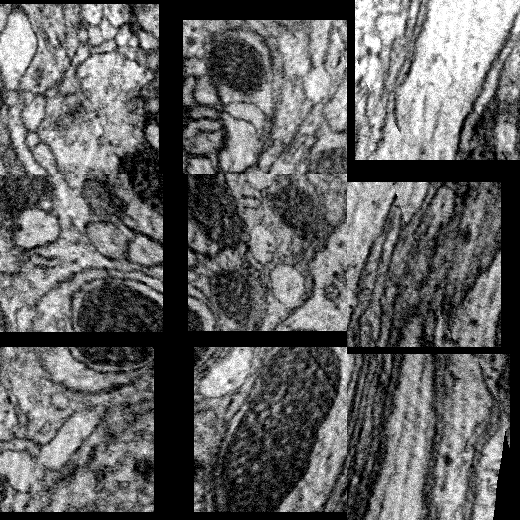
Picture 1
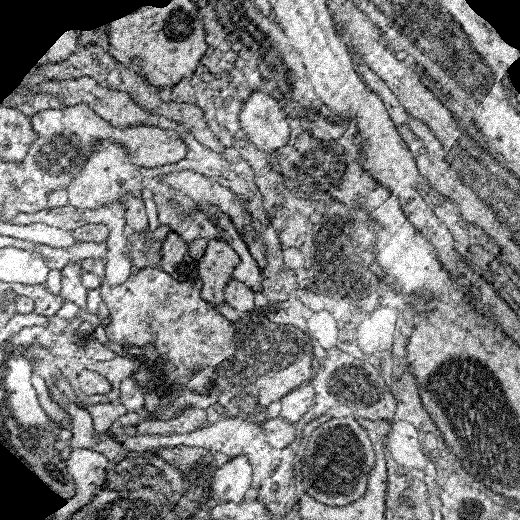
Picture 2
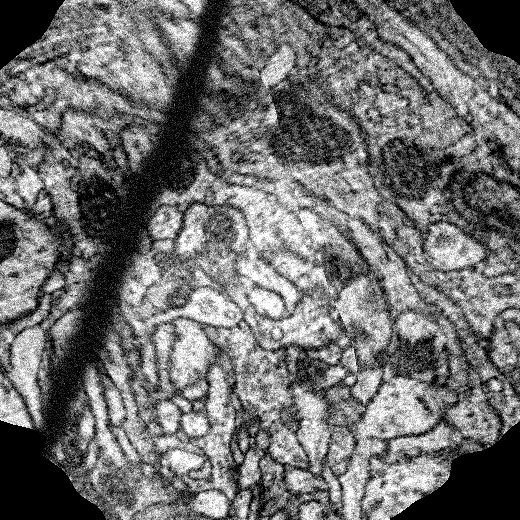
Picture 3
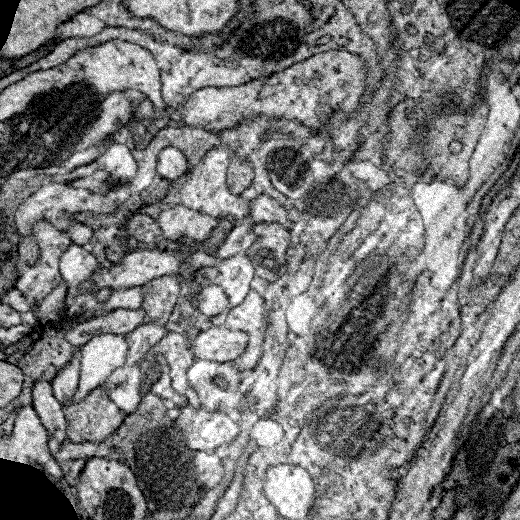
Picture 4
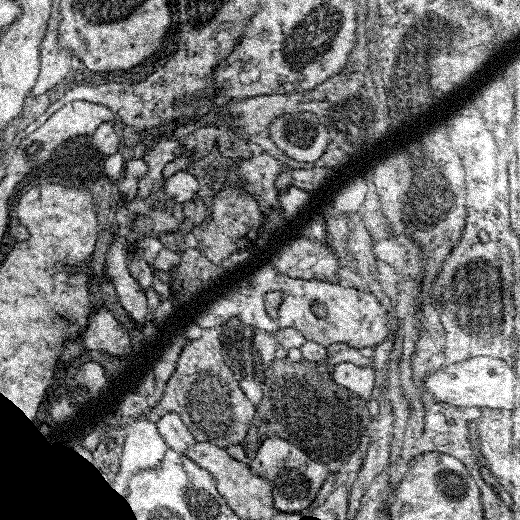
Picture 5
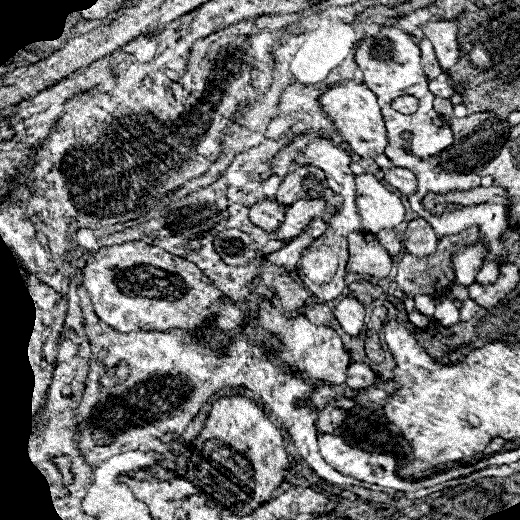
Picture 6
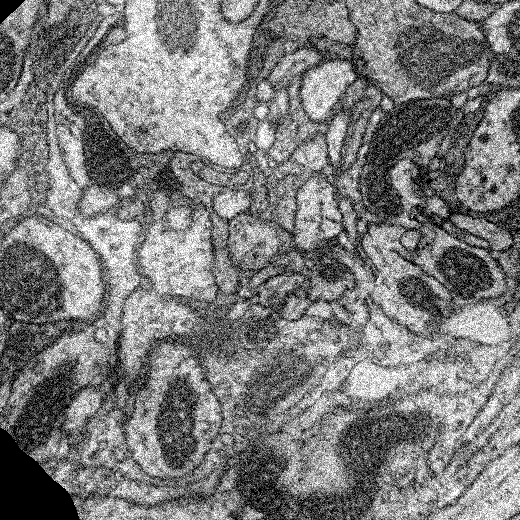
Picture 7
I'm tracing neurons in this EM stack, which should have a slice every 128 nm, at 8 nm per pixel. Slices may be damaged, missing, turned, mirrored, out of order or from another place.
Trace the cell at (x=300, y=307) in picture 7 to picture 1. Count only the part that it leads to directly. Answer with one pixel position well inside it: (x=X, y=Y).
(x=145, y=250)

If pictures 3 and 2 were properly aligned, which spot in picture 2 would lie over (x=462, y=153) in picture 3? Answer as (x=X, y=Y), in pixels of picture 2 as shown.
(x=360, y=89)

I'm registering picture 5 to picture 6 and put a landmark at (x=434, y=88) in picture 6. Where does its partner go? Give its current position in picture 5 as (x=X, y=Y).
(x=323, y=344)

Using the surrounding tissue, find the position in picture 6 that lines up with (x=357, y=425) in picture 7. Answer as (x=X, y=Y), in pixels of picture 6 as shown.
(x=194, y=126)

